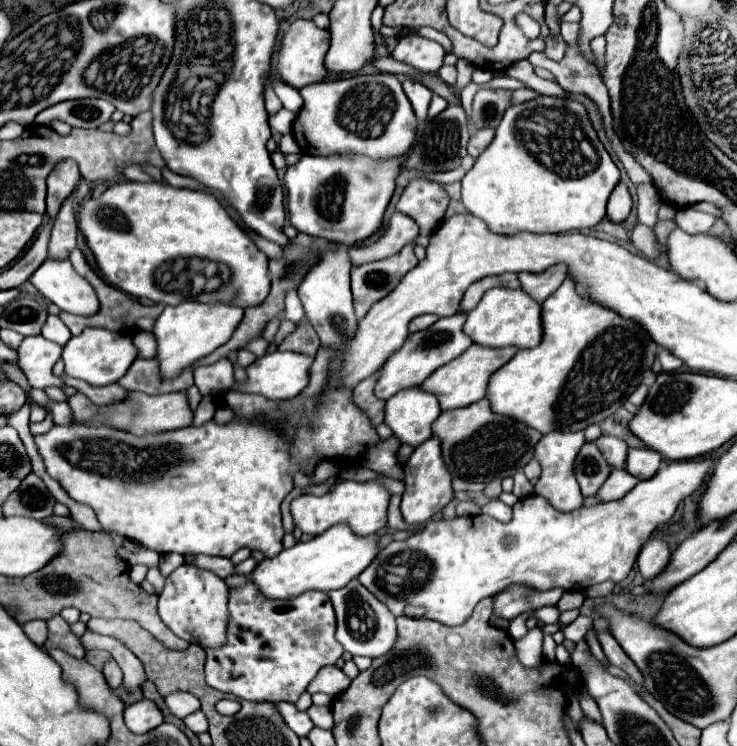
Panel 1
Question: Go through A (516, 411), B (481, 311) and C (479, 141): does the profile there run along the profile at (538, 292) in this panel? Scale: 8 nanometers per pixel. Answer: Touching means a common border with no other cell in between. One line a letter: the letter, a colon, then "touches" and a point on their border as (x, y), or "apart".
A: touches (555, 290)
B: touches (530, 295)
C: apart

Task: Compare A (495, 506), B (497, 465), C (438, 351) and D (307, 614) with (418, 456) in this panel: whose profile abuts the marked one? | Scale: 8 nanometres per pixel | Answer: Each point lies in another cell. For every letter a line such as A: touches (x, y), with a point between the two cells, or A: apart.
A: apart
B: touches (442, 455)
C: apart
D: apart

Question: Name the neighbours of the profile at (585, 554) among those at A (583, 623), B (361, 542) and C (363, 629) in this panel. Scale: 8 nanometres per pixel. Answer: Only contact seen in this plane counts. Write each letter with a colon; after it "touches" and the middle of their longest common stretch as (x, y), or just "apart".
A: apart
B: touches (370, 563)
C: touches (376, 597)

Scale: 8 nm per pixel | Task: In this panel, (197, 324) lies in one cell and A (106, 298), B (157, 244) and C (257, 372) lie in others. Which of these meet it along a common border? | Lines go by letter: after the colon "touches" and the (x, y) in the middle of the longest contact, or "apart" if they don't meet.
A: touches (157, 318)
B: touches (228, 302)
C: apart

